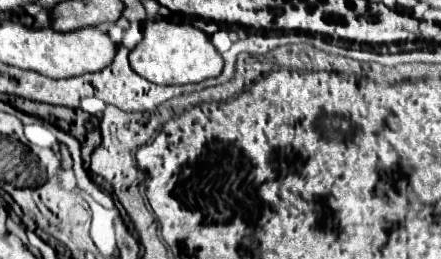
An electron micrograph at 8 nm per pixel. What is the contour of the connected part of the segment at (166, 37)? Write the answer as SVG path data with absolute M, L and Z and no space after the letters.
M145 20L143 38L129 54L131 68L153 84L191 84L219 76L223 58L211 38L191 24L173 24L167 20Z

